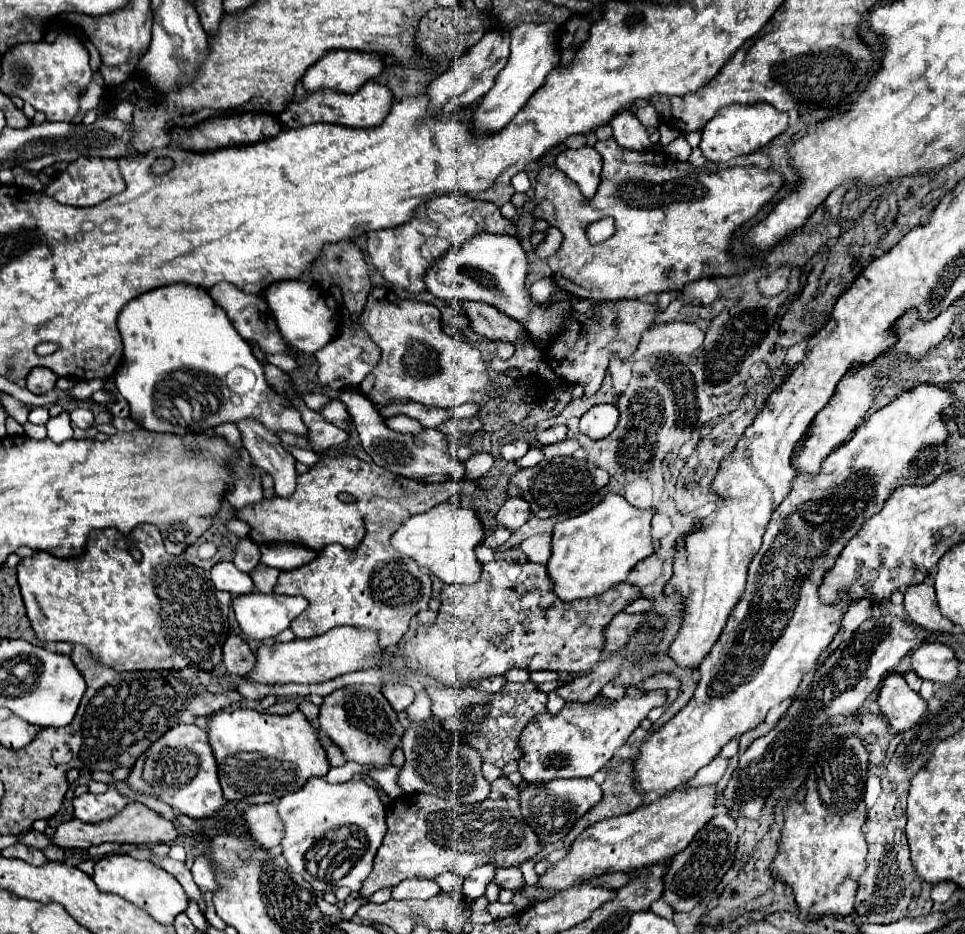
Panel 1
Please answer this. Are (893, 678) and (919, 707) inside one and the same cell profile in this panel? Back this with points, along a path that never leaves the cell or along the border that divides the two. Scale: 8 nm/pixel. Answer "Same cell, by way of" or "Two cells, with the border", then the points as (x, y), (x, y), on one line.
Same cell, by way of (903, 693)

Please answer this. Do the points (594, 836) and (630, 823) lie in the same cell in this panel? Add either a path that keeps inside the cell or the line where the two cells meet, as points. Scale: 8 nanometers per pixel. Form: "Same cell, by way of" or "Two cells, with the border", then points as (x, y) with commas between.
Same cell, by way of (626, 828)

